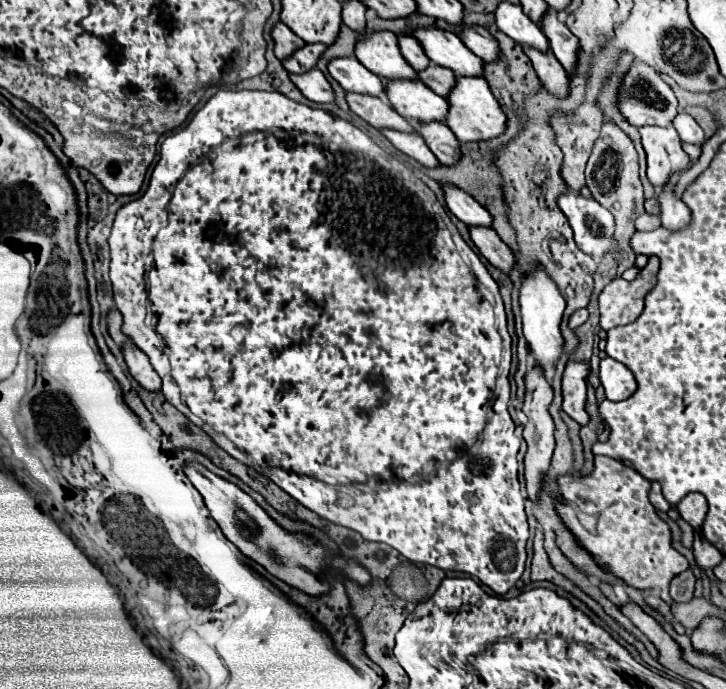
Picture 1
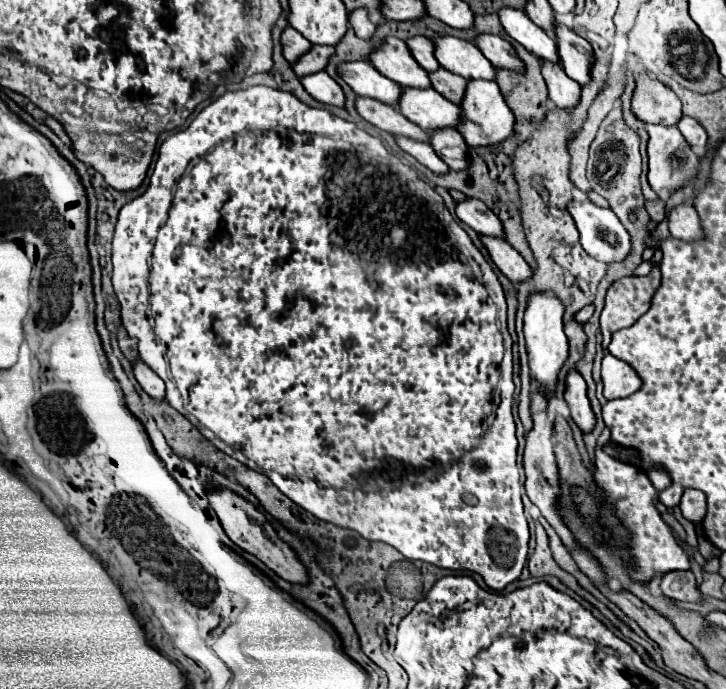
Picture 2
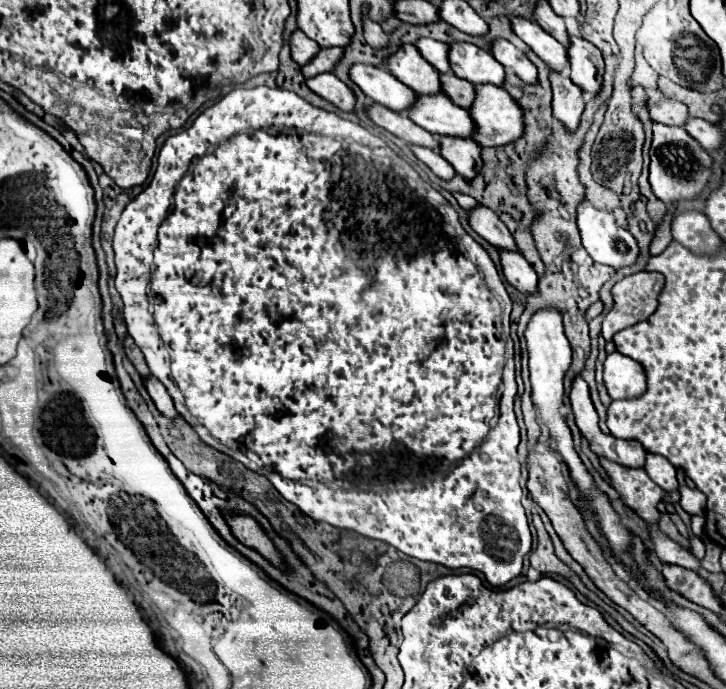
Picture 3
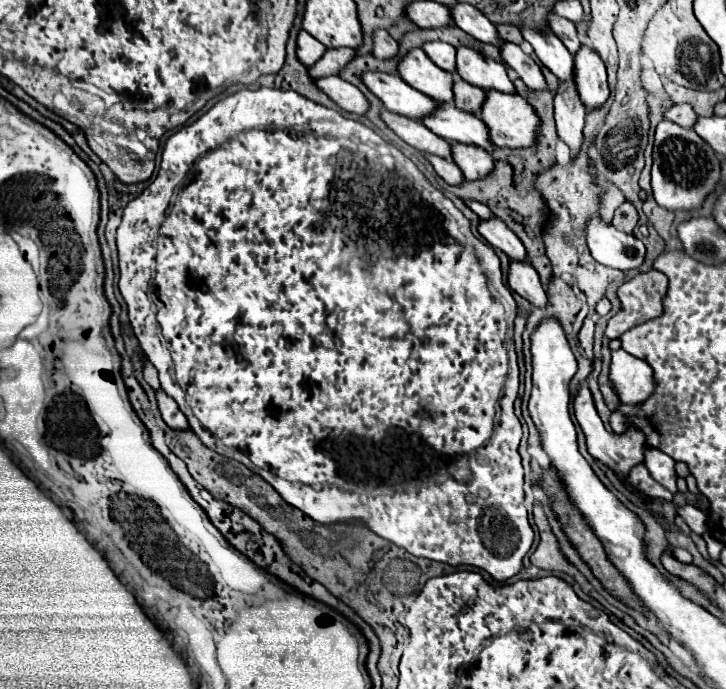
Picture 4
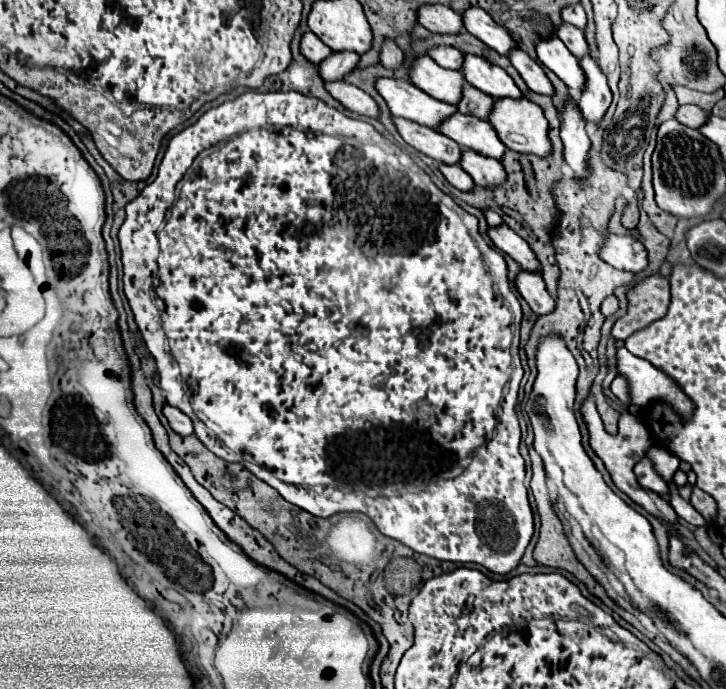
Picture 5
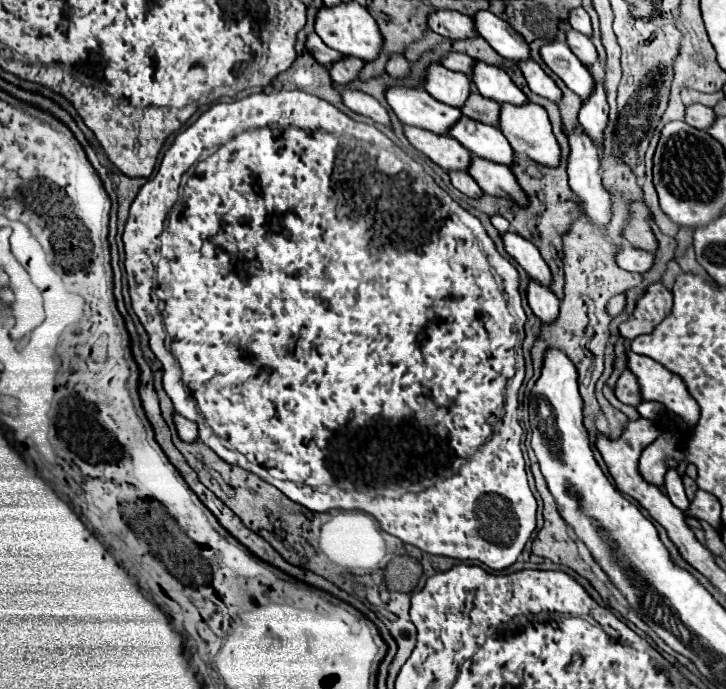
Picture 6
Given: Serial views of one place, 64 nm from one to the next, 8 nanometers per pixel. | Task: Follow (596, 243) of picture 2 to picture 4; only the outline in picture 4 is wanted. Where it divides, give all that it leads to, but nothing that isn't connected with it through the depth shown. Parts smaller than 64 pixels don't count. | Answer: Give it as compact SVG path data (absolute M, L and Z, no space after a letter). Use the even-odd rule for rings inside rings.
M590 216L586 224L586 242L596 262L616 268L632 270L644 262L644 244L634 236L616 230L600 216Z

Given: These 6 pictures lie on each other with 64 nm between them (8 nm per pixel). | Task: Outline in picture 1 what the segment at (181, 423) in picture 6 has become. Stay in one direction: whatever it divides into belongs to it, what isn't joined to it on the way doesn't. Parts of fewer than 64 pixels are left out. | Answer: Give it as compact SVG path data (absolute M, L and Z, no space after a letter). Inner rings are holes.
M124 342L122 344L122 354L124 354L124 362L130 370L130 374L146 388L146 390L160 390L160 376L154 372L154 368L148 362L148 356L144 356L144 352L140 352L140 348L136 348L134 342Z

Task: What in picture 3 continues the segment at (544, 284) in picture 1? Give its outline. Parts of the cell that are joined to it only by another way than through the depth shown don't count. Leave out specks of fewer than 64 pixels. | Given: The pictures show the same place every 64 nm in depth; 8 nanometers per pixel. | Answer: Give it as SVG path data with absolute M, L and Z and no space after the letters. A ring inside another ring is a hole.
M542 308L536 310L526 326L524 332L526 344L528 344L528 356L530 356L530 382L532 382L532 400L536 406L536 414L538 414L538 424L544 426L548 430L548 434L554 440L554 450L562 456L570 478L574 480L574 484L580 488L580 492L592 502L598 520L602 524L602 530L608 538L608 542L612 544L612 548L616 550L616 556L622 558L622 562L630 568L636 568L636 564L630 560L628 556L628 544L630 544L630 532L626 530L626 526L622 524L620 516L616 514L616 510L610 506L610 500L606 494L602 494L596 486L592 476L588 474L588 470L584 468L582 460L578 458L574 444L572 444L572 436L570 430L566 426L564 416L560 414L560 406L562 406L562 398L564 398L564 372L568 370L570 362L572 362L572 350L568 344L568 338L564 334L564 326L562 326L562 316L558 308Z

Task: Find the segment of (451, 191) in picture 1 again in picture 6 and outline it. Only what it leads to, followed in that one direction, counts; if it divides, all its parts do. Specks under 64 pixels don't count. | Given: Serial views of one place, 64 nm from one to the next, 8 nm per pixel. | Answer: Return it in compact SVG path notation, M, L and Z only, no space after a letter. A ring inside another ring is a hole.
M504 232L500 236L504 242L504 250L528 272L528 276L544 286L550 286L550 268L546 266L534 244L530 244L516 232Z

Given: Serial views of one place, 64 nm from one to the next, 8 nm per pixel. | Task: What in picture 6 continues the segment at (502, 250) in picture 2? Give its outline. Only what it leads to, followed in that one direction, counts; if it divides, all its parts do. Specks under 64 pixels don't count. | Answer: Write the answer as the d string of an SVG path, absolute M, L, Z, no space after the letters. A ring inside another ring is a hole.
M536 280L528 282L526 298L528 298L528 304L530 304L532 312L542 322L552 322L556 318L558 308L560 308L560 300L548 288L544 288L540 282L536 282Z

